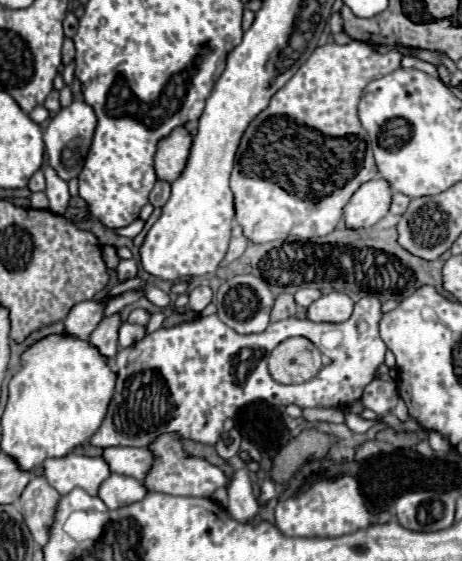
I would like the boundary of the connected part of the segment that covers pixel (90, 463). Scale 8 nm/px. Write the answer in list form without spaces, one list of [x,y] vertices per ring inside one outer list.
[[[75,452],[63,458],[47,458],[43,462],[47,482],[63,496],[73,488],[83,488],[91,496],[97,494],[99,484],[111,474],[103,458],[79,456]]]

